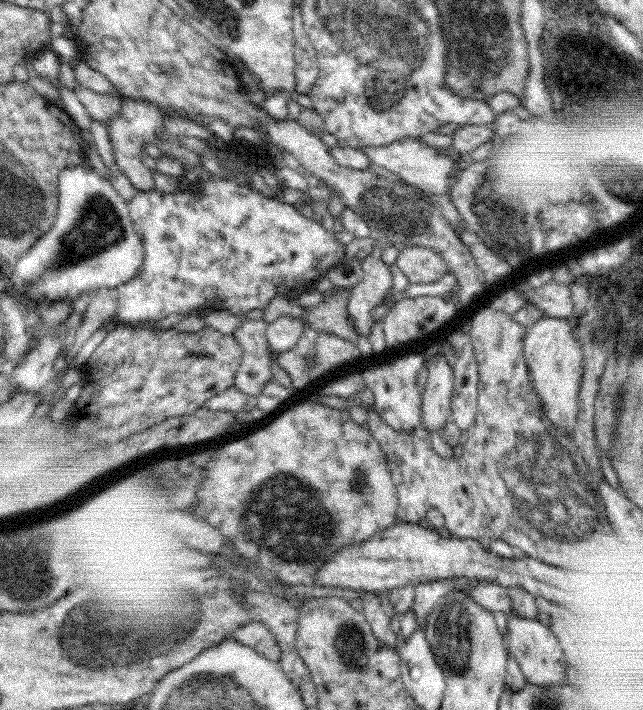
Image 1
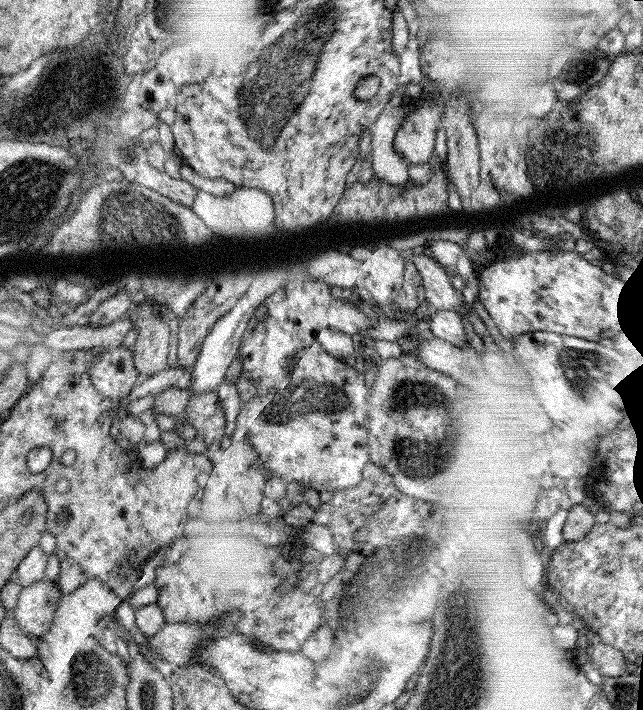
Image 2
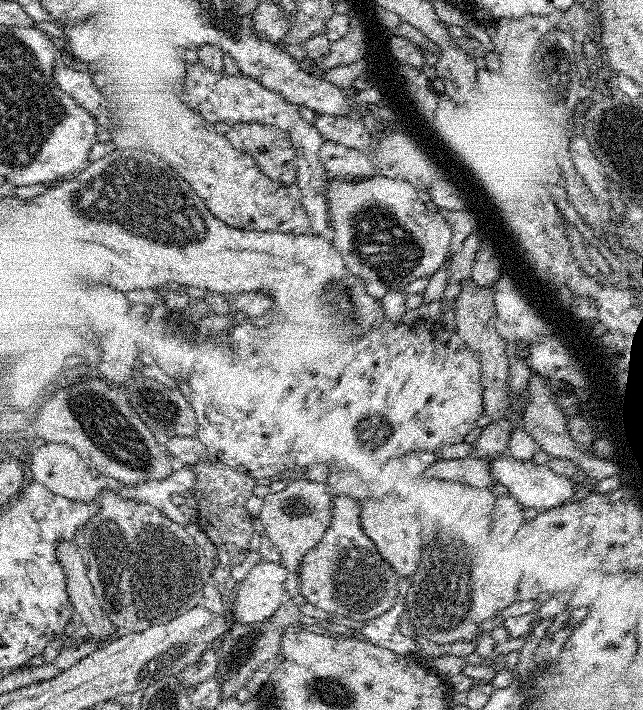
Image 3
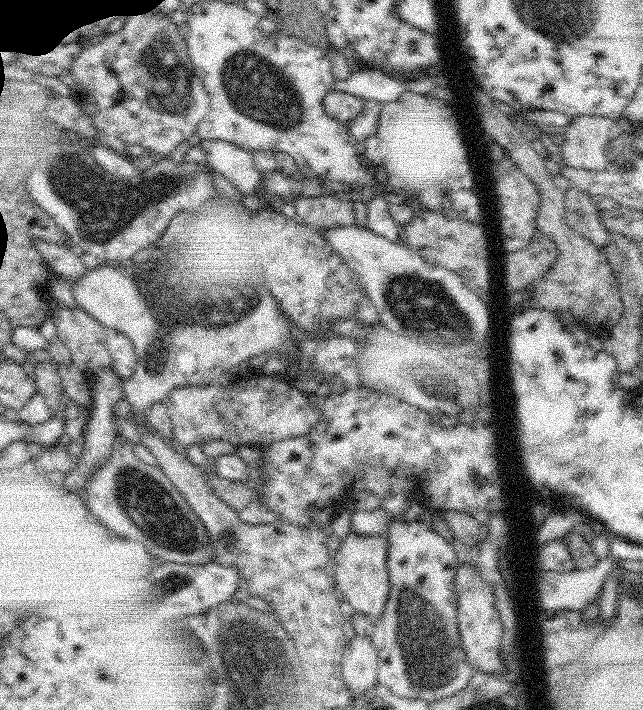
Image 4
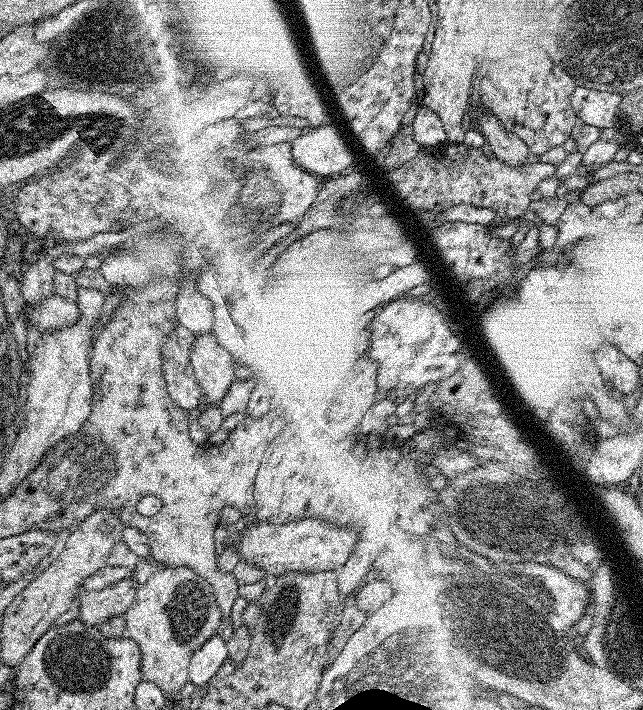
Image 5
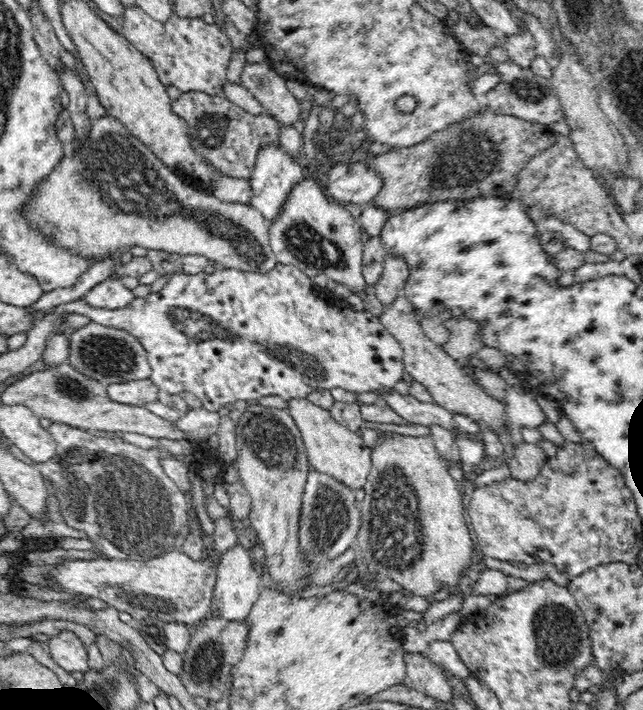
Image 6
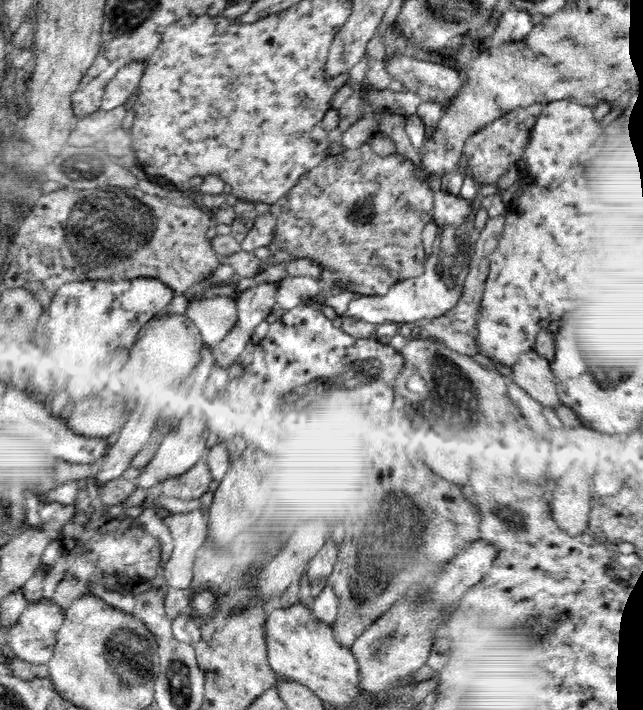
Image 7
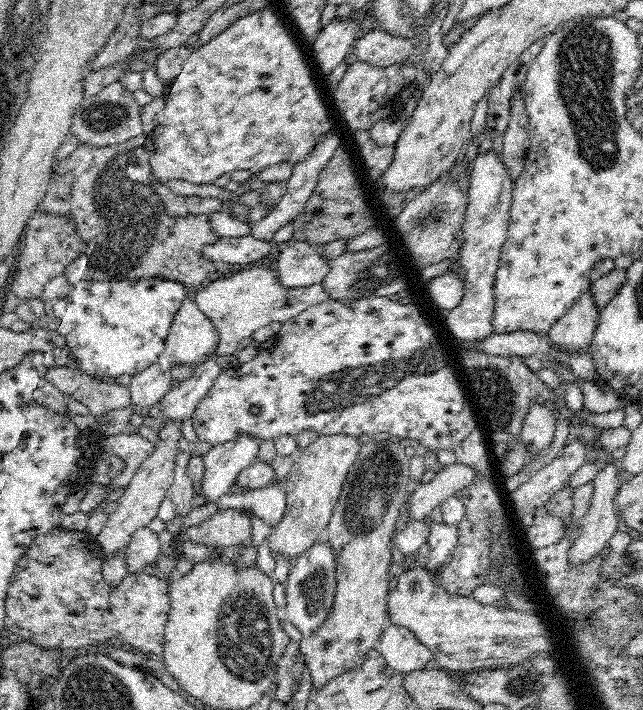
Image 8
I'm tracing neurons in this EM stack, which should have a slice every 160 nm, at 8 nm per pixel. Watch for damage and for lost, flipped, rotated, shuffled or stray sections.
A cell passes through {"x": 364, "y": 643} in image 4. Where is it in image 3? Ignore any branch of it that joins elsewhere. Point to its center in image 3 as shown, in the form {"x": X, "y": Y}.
{"x": 261, "y": 593}

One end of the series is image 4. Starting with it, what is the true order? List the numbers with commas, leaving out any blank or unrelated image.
4, 3, 6, 8, 7, 2, 5, 1

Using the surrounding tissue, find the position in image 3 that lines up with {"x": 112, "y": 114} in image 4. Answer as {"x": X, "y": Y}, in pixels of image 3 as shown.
{"x": 59, "y": 14}

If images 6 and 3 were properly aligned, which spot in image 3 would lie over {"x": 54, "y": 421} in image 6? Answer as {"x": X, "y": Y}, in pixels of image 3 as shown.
{"x": 94, "y": 467}

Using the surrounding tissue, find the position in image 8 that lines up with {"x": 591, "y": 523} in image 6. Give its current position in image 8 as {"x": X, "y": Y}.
{"x": 50, "y": 594}

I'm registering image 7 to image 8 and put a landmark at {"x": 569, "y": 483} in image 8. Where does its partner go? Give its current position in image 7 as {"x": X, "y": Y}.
{"x": 526, "y": 495}

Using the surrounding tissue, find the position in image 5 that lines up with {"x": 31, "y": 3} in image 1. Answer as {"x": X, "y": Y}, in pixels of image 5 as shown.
{"x": 616, "y": 86}

